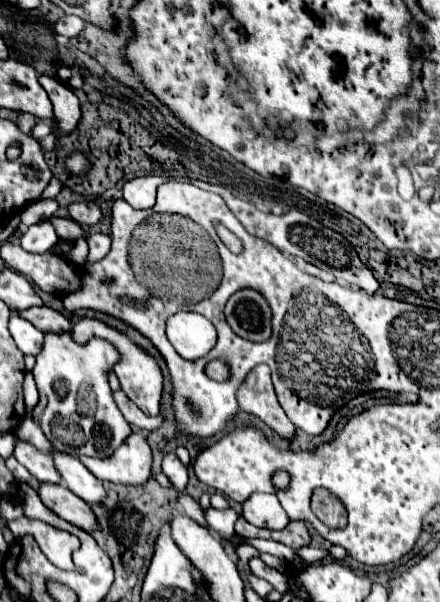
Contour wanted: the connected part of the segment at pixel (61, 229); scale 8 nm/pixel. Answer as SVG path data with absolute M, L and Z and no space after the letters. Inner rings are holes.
M52 216L52 218L50 218L50 224L54 224L58 238L64 240L64 242L76 242L78 238L86 238L84 228L82 228L78 222L74 222L72 218Z

